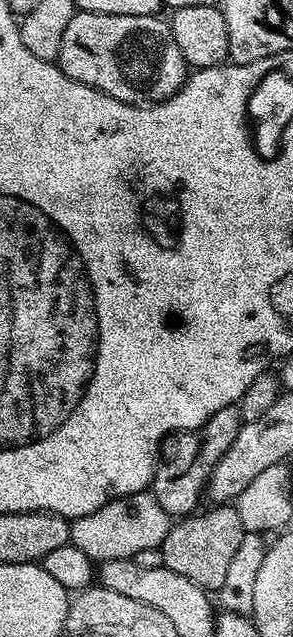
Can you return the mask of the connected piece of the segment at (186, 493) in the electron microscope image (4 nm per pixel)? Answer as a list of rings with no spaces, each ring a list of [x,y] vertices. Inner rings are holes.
[[[228,405],[215,411],[215,415],[211,415],[205,425],[180,434],[181,442],[177,445],[177,454],[166,465],[165,462],[158,464],[151,486],[154,499],[159,503],[159,507],[163,507],[163,511],[169,513],[170,518],[190,516],[200,506],[197,504],[201,497],[203,501],[203,494],[209,484],[209,477],[215,471],[215,465],[219,463],[227,447],[235,443],[235,435],[239,435],[242,424],[240,408],[237,405]]]

